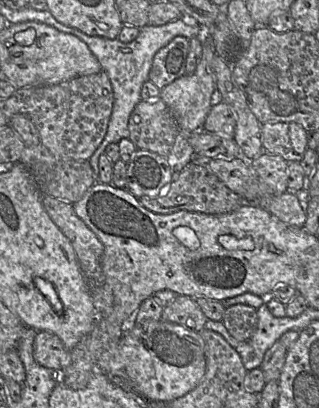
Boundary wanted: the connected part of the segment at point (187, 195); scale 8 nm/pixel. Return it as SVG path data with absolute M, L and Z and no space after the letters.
M194 159L170 183L170 187L163 190L157 197L142 196L138 200L148 210L158 214L171 214L180 210L201 212L206 214L224 214L239 208L243 199L232 191L208 165L208 160Z

